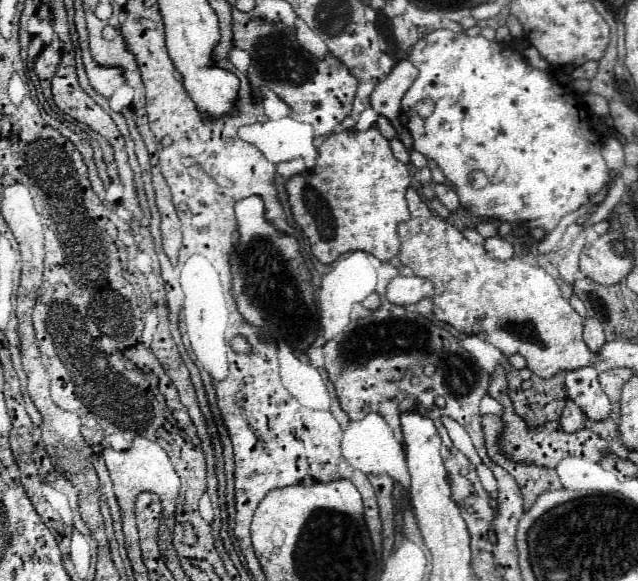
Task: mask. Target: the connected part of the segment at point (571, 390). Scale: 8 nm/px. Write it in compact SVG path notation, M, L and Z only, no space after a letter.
M593 366L567 370L565 372L565 388L567 396L585 412L591 420L605 420L611 414L611 402L603 392L597 370Z

